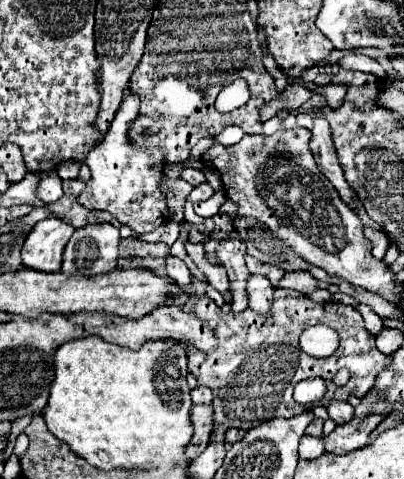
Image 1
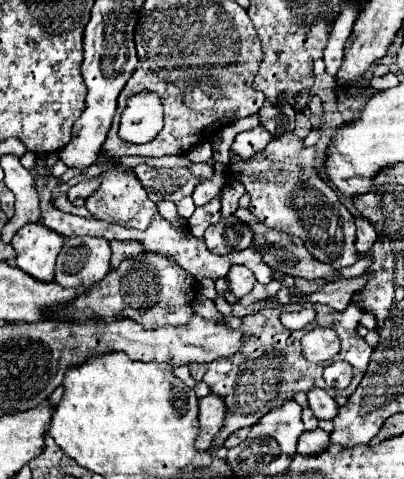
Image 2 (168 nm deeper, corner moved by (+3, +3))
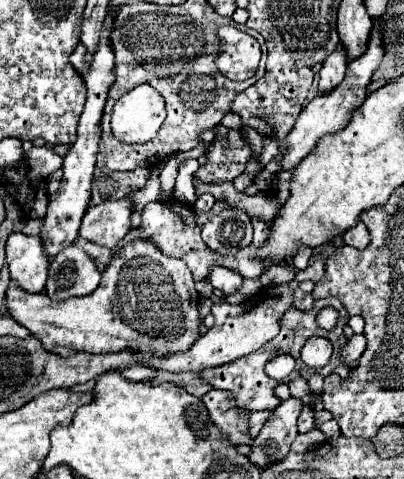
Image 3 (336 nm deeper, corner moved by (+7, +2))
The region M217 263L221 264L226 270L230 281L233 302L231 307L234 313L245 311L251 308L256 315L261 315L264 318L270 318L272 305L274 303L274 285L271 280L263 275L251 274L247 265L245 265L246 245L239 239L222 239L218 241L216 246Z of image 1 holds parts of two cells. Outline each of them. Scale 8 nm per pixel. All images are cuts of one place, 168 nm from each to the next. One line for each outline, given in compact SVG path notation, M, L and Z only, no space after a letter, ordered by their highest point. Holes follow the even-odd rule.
M232 238L219 240L216 246L216 256L217 263L224 267L230 281L233 312L245 311L248 308L247 280L252 275L245 265L245 243Z
M252 274L247 280L248 308L256 315L270 318L274 303L274 285L263 275Z

